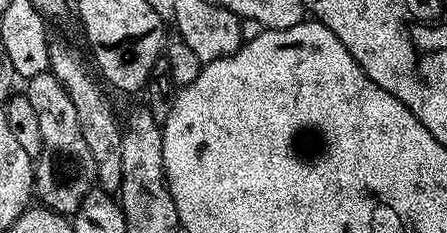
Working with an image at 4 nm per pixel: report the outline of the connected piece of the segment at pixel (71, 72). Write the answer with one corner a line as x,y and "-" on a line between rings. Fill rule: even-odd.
68,45
48,46
48,67
51,73
66,87
66,95
74,103
74,111
78,114
78,127
82,127
82,136
86,138
86,144
90,147
90,155
94,155
94,167
96,168
96,185
110,194
115,194
122,183
122,147
120,135
121,122
116,121
116,113
108,106
104,93
96,83
97,78
88,74
89,62
76,49

